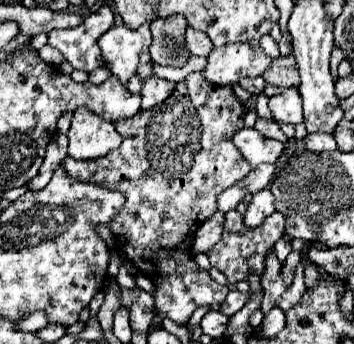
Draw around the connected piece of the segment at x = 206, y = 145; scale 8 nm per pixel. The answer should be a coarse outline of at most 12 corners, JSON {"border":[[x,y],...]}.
{"border":[[190,73],[69,177],[124,193],[116,249],[158,319],[224,301],[198,225],[252,171],[244,105]]}

